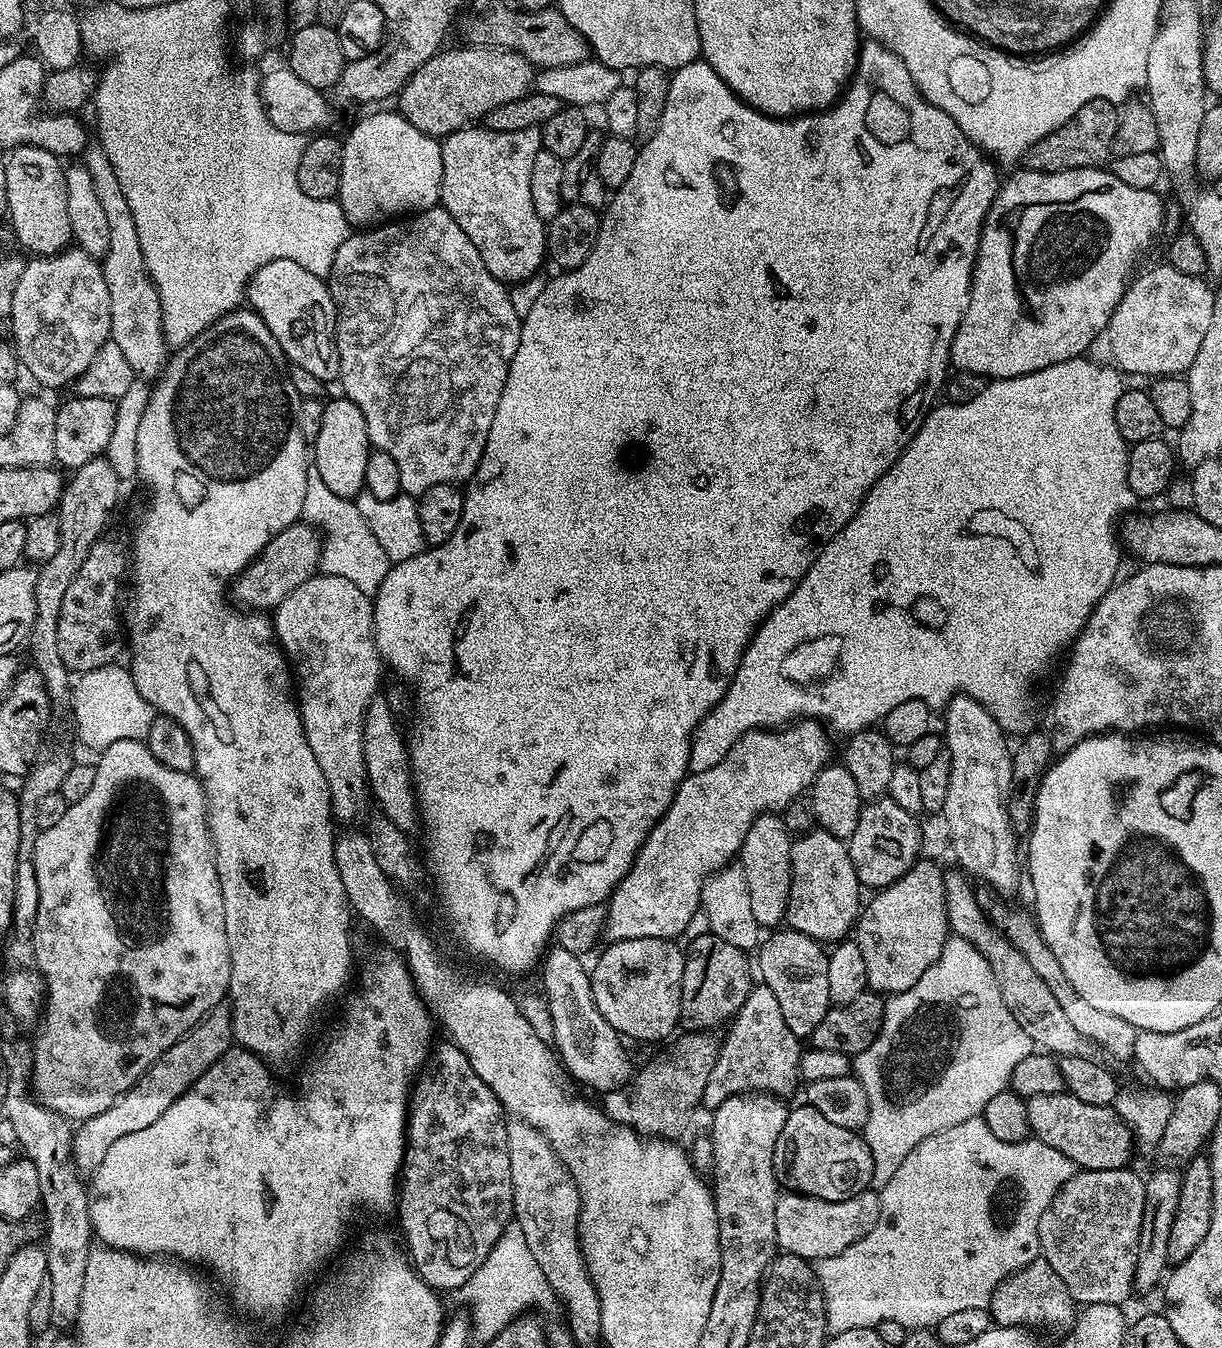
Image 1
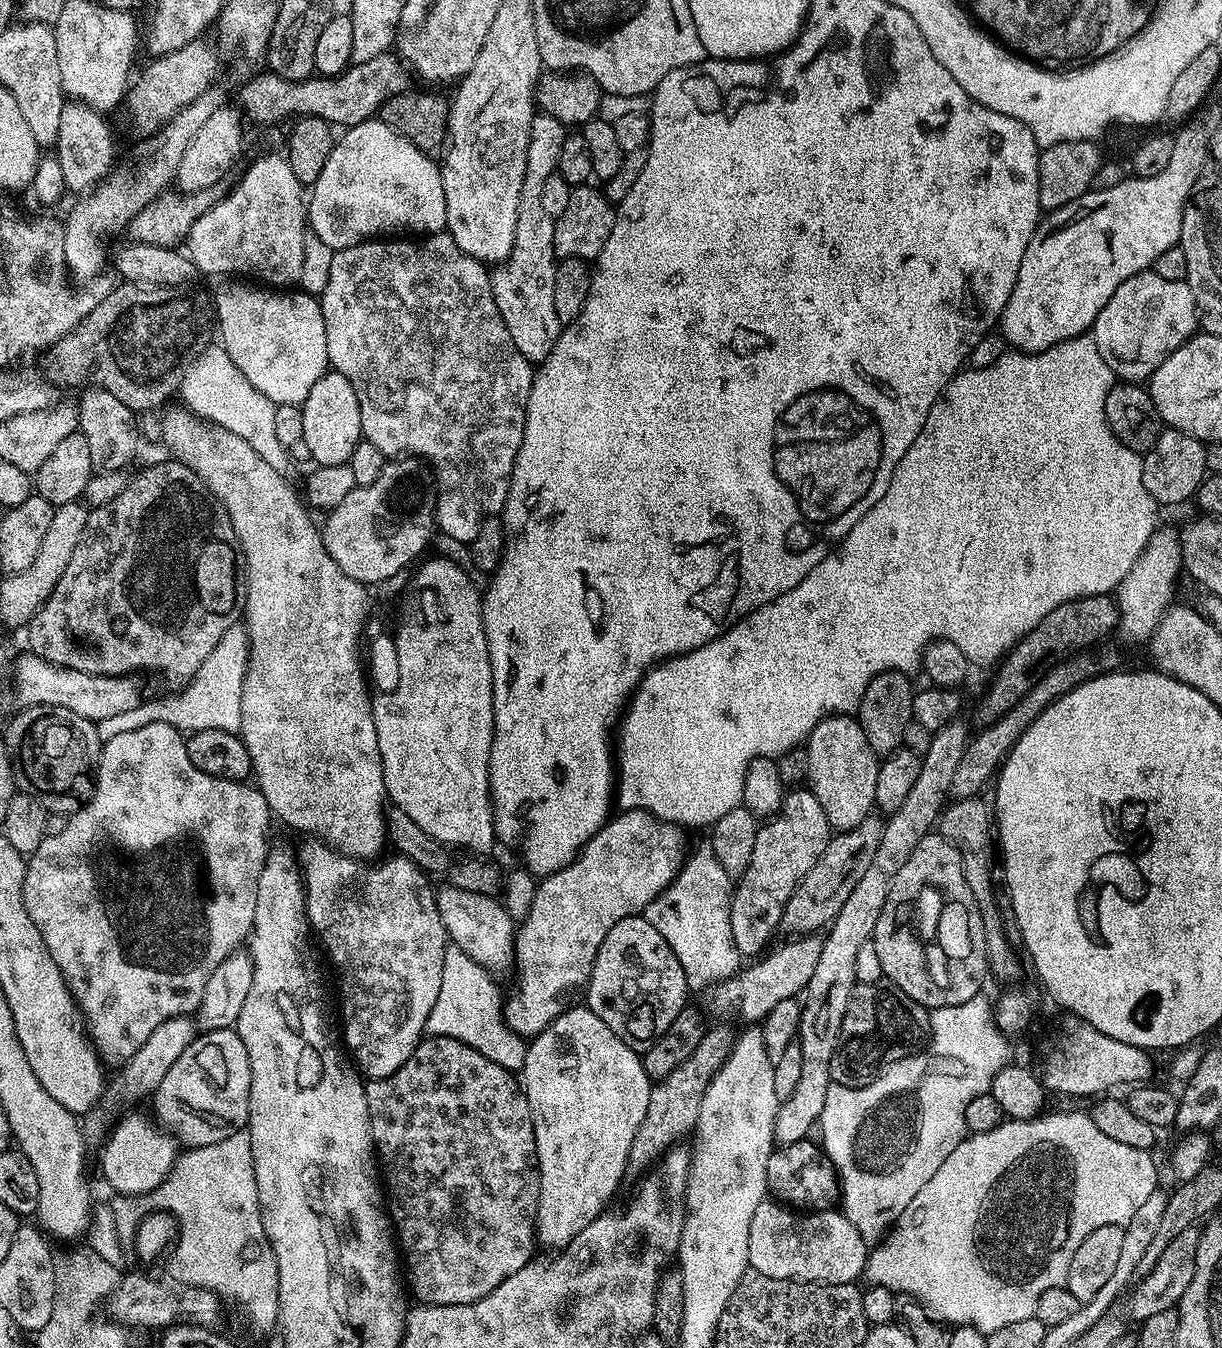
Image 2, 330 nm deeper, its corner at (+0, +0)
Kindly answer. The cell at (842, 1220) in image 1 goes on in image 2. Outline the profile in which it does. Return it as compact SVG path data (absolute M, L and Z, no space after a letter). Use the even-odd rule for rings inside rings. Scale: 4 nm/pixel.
M765 1198L754 1210L754 1218L750 1218L748 1266L751 1271L770 1278L851 1284L861 1279L869 1251L869 1245L840 1210L808 1210L797 1214L791 1207Z

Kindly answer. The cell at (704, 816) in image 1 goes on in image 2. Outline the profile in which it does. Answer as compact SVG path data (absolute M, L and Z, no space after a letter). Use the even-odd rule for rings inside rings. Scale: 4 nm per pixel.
M624 810L619 814L621 816L613 815L600 831L589 838L572 863L537 883L534 906L530 906L526 918L515 933L514 968L516 966L516 984L520 987L520 993L516 1000L509 1004L507 1001L502 1008L505 1024L519 1036L537 1036L556 1019L562 1008L562 1004L559 1004L560 996L566 995L571 988L583 989L592 977L592 967L600 943L606 938L610 926L627 916L643 913L684 865L685 829L681 825L657 820L651 812Z

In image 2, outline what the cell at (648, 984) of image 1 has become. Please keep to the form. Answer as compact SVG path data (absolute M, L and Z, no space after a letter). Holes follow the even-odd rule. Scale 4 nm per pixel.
M637 914L622 918L614 926L610 926L606 938L600 943L592 967L592 977L586 985L587 992L587 1007L591 1008L594 1014L598 1014L598 1018L602 1018L602 1022L606 1022L606 1026L610 1026L614 1034L618 1034L633 1046L644 1046L659 1038L668 1030L674 1018L678 1018L678 1014L685 1011L687 1004L684 1003L688 1000L690 987L682 963L675 956L666 938L644 914Z

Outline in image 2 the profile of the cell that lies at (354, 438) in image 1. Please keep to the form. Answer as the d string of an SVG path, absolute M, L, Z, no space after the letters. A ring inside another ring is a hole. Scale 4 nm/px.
M335 370L325 372L318 382L314 382L314 386L310 386L310 394L306 394L302 407L302 444L308 447L309 454L316 459L315 463L347 464L354 454L354 446L362 439L362 414L358 394L354 386L350 386L350 378Z

